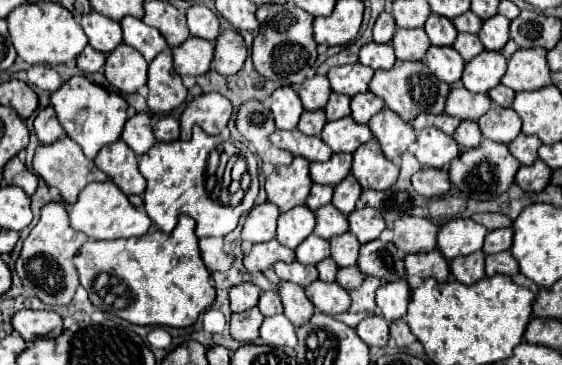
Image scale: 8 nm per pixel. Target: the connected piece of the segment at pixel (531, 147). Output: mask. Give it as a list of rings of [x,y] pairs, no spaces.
[[[521,133],[515,141],[509,143],[509,151],[515,159],[519,159],[523,165],[533,165],[537,159],[537,149],[541,147],[541,141],[537,135],[525,135]]]

